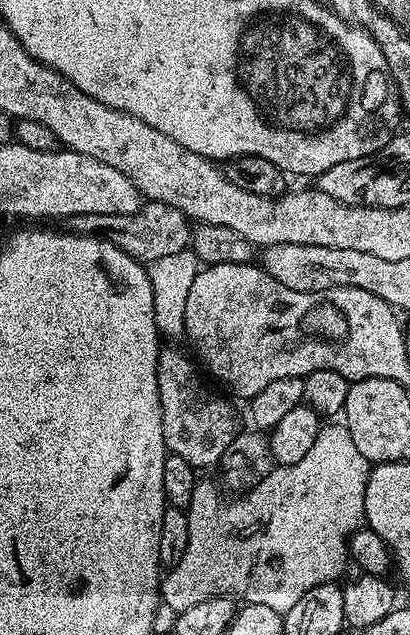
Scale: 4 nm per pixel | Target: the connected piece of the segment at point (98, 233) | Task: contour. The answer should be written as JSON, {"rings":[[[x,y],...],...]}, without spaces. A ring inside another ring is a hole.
{"rings":[[[146,201],[134,214],[80,214],[77,216],[77,234],[103,238],[137,262],[148,264],[186,249],[191,242],[191,222],[179,208],[171,208],[171,204]]]}

